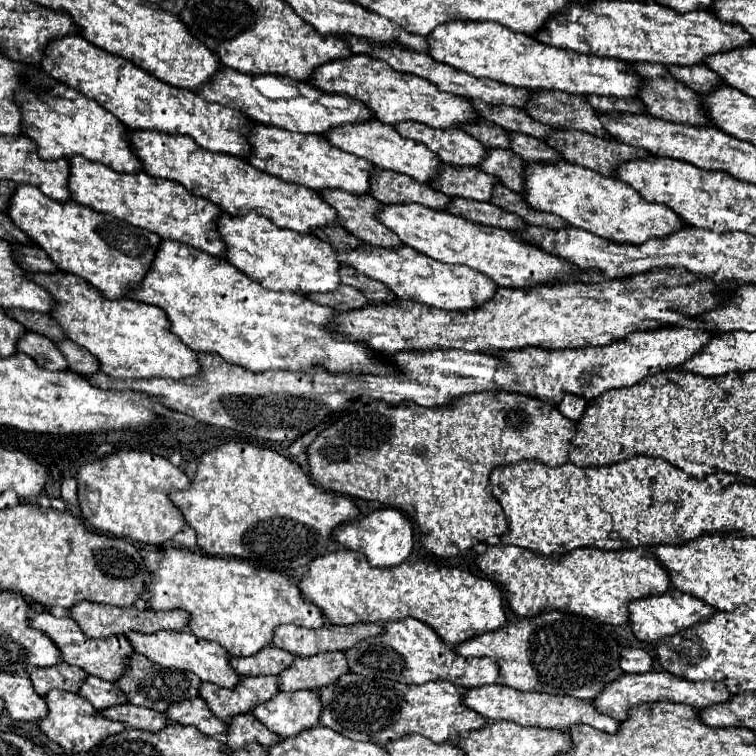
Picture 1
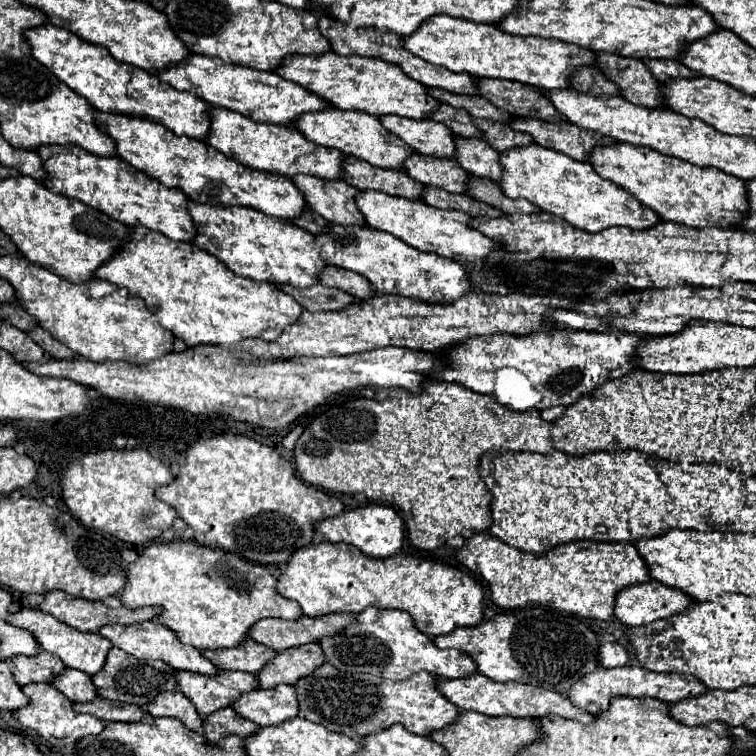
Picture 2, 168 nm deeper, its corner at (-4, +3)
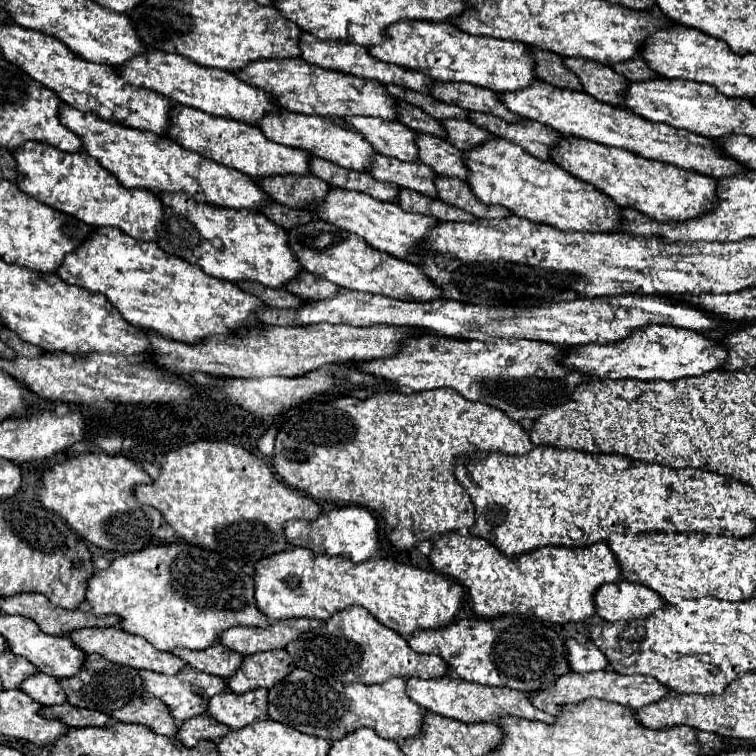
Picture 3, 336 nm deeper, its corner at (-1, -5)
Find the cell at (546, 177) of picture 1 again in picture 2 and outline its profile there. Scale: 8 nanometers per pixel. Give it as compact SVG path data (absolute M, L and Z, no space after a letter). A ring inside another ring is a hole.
M539 144L511 148L499 156L499 162L503 164L503 180L497 184L505 196L525 198L543 212L555 214L575 228L587 232L601 232L611 226L641 230L659 222L659 216L651 208L643 206L635 196L613 182L601 178L589 162L575 162L573 158L547 150Z

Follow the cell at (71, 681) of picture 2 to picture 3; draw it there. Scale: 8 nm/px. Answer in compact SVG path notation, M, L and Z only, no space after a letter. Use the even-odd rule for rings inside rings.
M34 674L34 676L30 676L22 684L20 690L26 692L36 702L44 704L44 706L66 704L66 692L64 692L64 688L60 686L58 678L52 678L48 674Z

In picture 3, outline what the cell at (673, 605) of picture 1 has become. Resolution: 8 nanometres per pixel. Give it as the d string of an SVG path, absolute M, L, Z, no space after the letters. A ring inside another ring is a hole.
M626 580L604 584L596 592L594 600L596 600L596 614L608 622L618 620L630 622L646 618L666 606L666 602L660 596L656 596L654 590Z

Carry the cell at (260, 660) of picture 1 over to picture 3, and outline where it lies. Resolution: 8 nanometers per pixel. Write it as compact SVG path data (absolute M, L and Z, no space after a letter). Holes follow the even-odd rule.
M220 644L206 648L206 650L198 650L198 652L180 650L180 652L174 652L174 654L180 656L192 668L206 672L206 674L220 676L220 678L234 676L240 670L240 664L244 660L244 654L228 650L226 646L220 646Z

